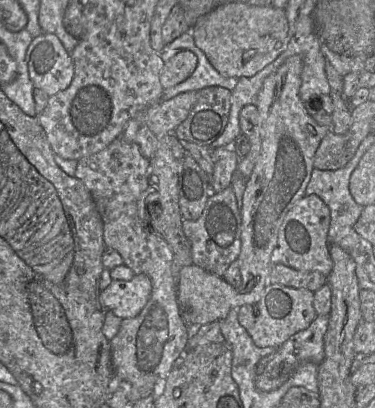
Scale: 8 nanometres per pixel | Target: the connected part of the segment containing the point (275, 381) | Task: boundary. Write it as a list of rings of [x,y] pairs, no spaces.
[[[317,315],[308,328],[292,335],[276,350],[262,358],[255,371],[255,386],[257,389],[269,392],[282,386],[303,363],[311,362],[320,365],[324,359],[324,336],[329,323],[329,316]]]

